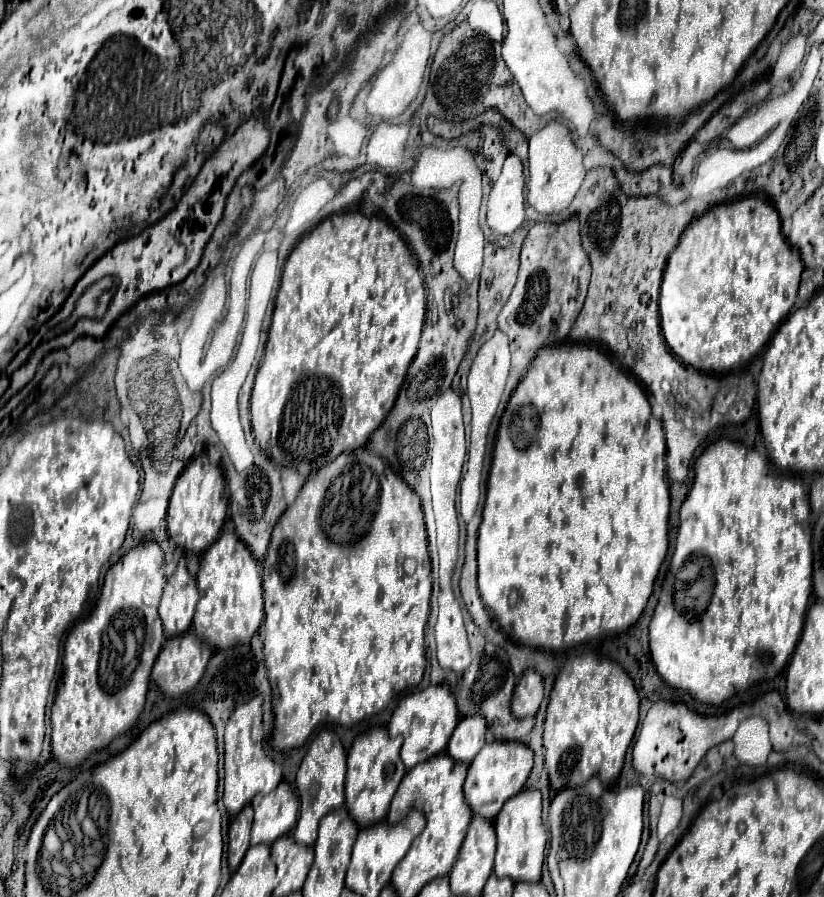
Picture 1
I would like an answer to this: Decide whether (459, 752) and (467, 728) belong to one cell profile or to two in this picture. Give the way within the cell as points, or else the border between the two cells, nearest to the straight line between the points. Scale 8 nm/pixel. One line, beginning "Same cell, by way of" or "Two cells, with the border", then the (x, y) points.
Same cell, by way of (468, 740)

